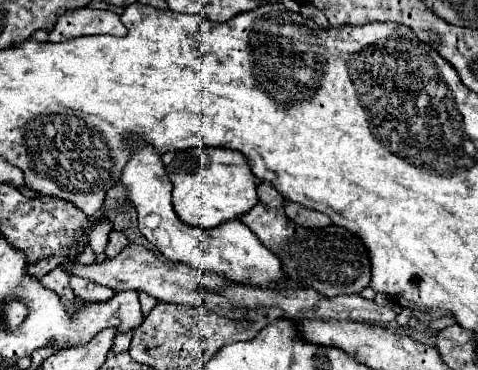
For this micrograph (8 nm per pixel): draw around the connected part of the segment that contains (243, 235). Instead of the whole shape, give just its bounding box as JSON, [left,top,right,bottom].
[120,143,288,287]

